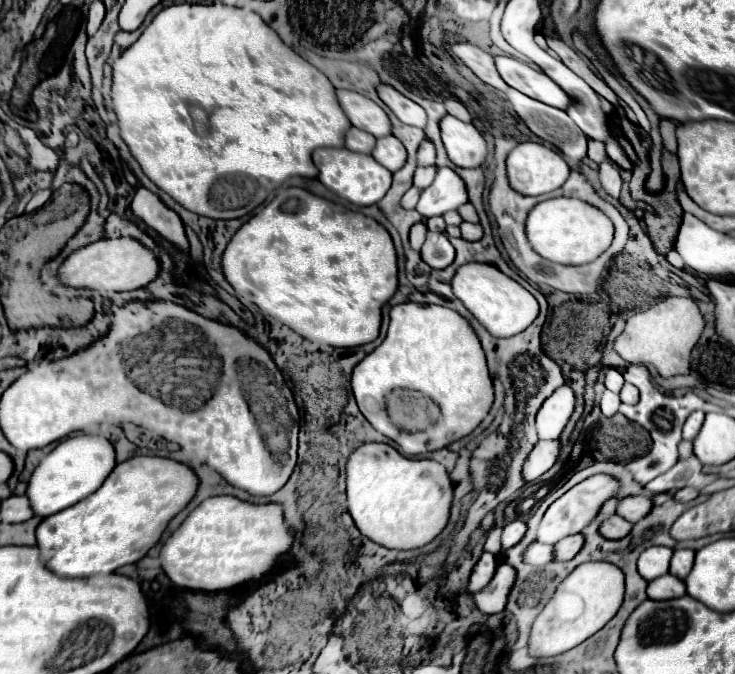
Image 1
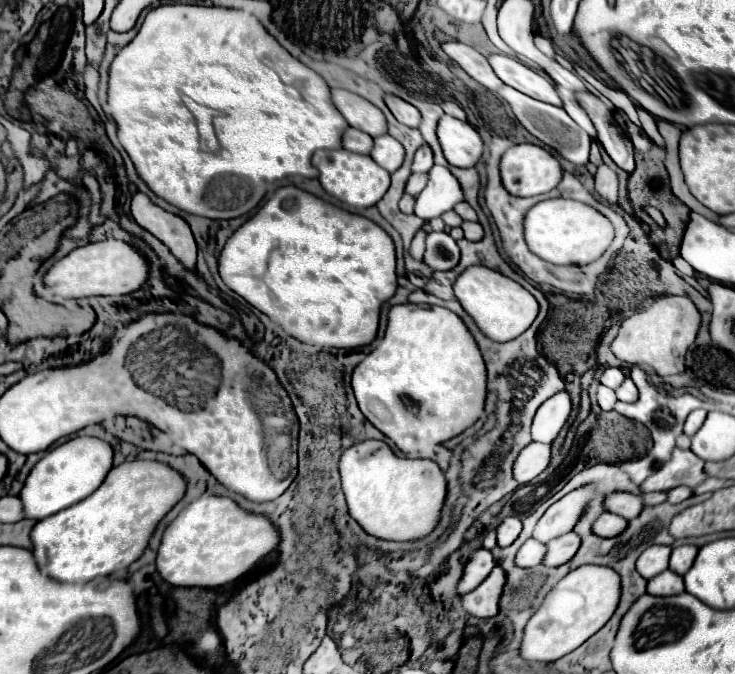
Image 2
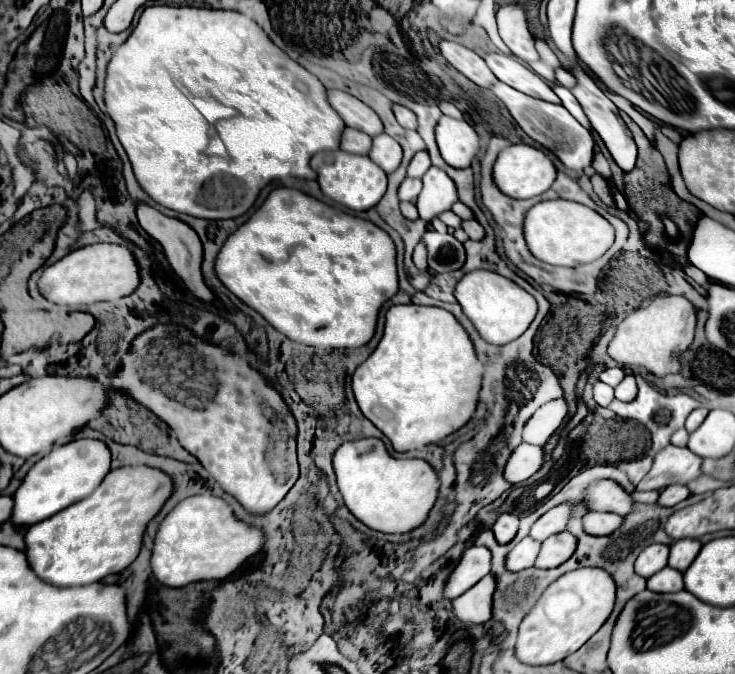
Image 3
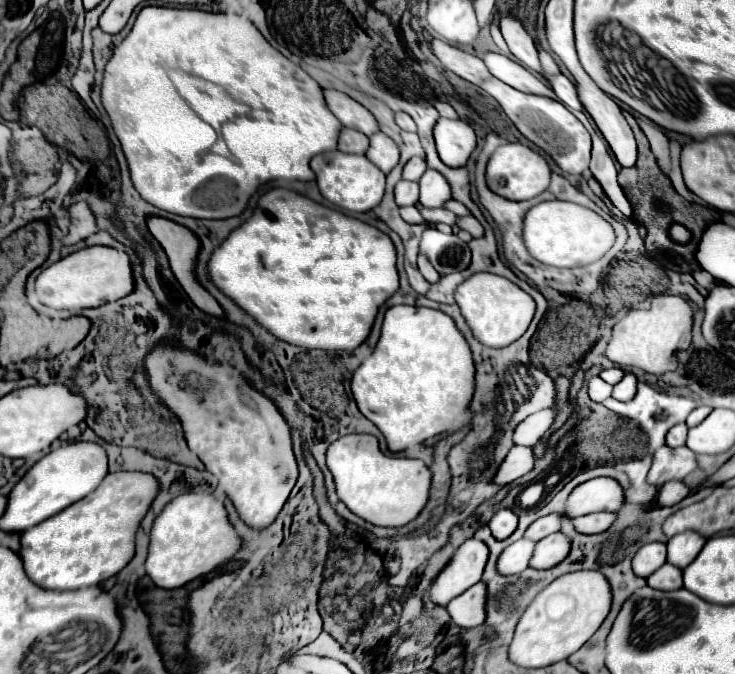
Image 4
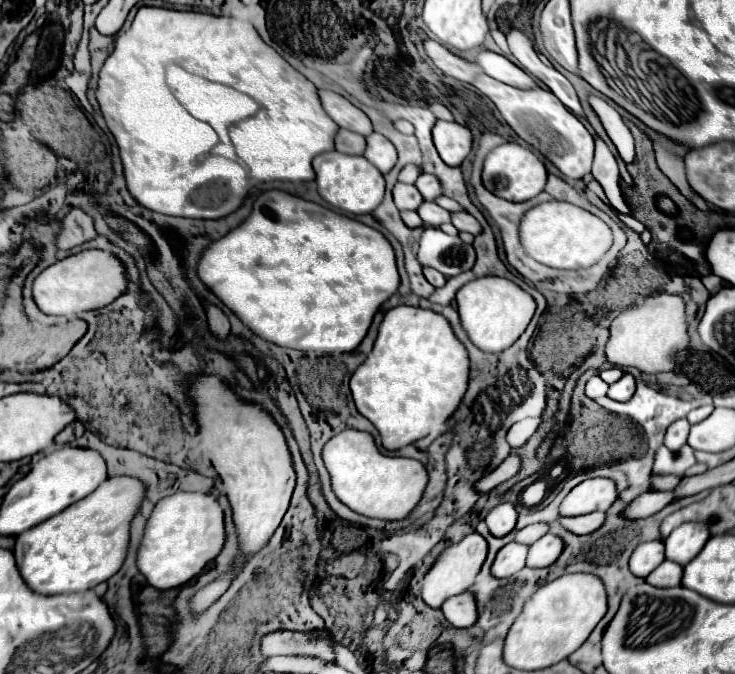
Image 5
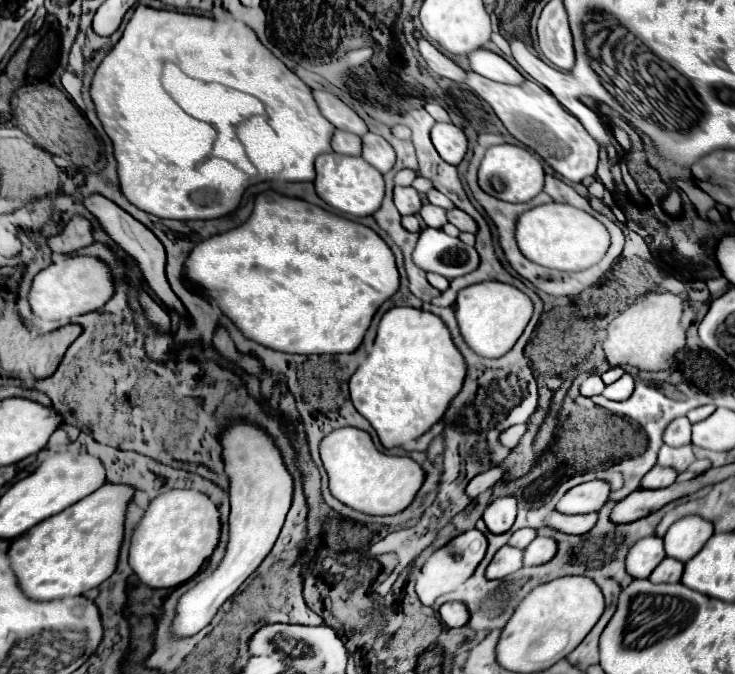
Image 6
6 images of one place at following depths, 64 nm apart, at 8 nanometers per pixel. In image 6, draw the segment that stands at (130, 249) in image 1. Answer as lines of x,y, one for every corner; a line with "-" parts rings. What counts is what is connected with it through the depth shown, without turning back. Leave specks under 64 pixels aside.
68,256
58,264
50,264
46,270
38,272
32,280
28,292
28,304
34,316
40,320
68,320
72,316
88,314
102,308
114,292
110,270
104,262
94,256

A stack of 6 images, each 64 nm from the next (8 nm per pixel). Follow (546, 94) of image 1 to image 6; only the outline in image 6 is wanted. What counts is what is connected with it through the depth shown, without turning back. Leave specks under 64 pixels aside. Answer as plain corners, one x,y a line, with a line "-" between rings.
478,48
472,50
468,54
468,70
494,80
494,82
504,82
504,84
522,84
526,78
508,62
504,60
500,54
486,50
486,48

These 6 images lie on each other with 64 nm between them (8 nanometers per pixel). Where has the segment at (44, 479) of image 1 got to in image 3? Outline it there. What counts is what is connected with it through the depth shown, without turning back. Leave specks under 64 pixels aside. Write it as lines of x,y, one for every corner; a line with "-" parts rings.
72,440
60,448
54,448
28,470
26,478
14,492
12,520
8,522
14,526
32,526
50,518
70,504
90,496
108,472
110,450
100,440

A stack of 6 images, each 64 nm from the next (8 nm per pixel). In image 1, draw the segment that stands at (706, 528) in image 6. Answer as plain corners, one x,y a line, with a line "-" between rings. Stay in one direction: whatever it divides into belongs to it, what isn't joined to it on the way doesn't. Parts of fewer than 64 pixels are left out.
690,548
674,550
674,556
670,560
670,574
684,580
688,576
688,572
692,570
692,564
694,564
694,550
690,550

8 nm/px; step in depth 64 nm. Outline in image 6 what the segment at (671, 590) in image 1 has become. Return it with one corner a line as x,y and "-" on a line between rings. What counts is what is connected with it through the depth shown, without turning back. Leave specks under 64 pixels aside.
664,558
656,568
654,572
650,574
650,580
660,584
660,582
680,582
682,578
682,570
684,570
684,564
680,560
674,560
674,558

